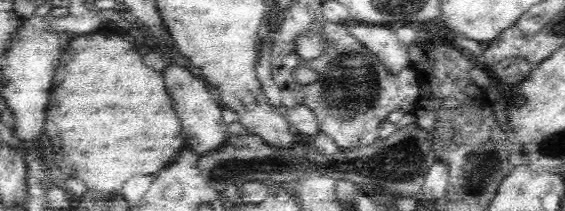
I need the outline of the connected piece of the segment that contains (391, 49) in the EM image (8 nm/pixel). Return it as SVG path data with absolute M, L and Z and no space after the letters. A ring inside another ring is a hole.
M349 24L351 34L356 36L364 46L376 54L380 62L397 74L409 65L406 50L402 40L398 38L393 27L384 24Z

